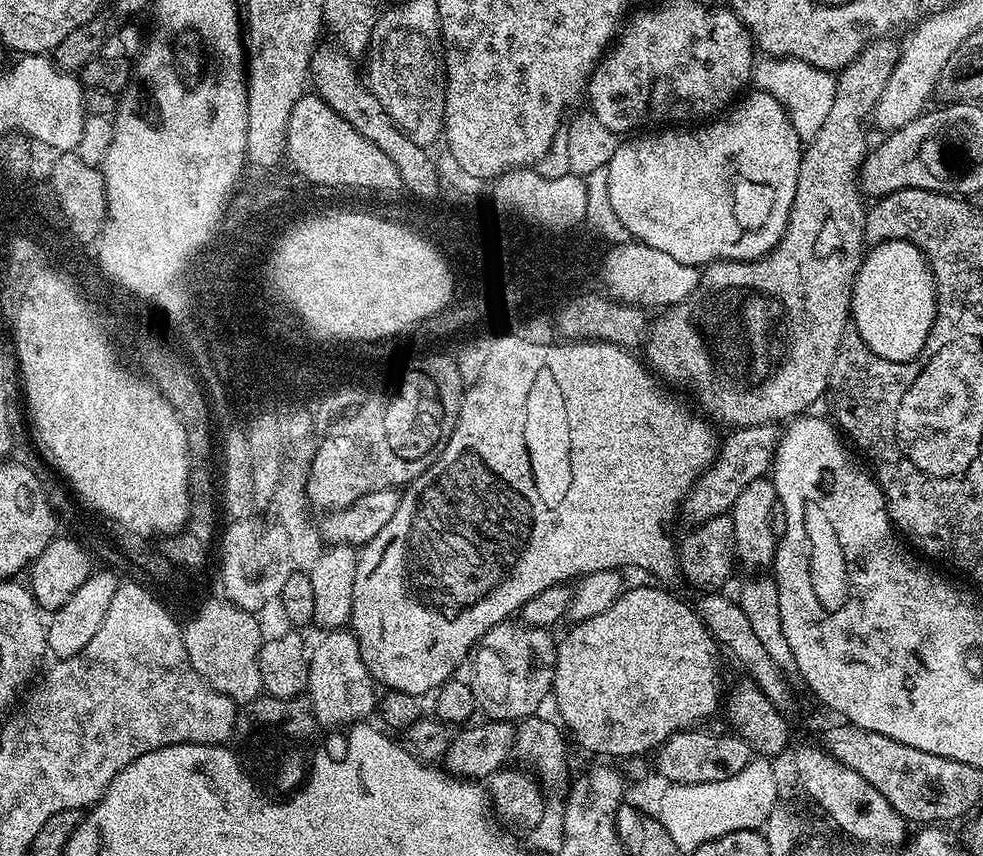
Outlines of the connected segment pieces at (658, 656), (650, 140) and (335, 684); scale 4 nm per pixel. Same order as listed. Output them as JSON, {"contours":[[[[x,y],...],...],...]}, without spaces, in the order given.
{"contours":[[[[656,586],[660,588],[632,588],[629,587],[624,593],[618,597],[618,599],[614,602],[614,606],[610,606],[610,610],[602,610],[602,614],[594,614],[594,618],[590,618],[589,620],[585,620],[583,622],[577,623],[575,626],[572,626],[572,629],[569,630],[568,633],[565,634],[564,640],[562,639],[556,645],[556,665],[554,666],[554,678],[552,679],[552,690],[550,693],[551,699],[554,701],[556,699],[556,708],[560,711],[559,719],[562,721],[563,727],[567,729],[570,733],[572,731],[571,739],[581,744],[582,747],[585,748],[588,752],[597,752],[597,757],[600,758],[612,758],[608,756],[620,756],[619,758],[627,758],[630,756],[643,756],[645,754],[651,753],[653,750],[659,749],[660,745],[666,743],[670,737],[674,735],[674,733],[679,732],[681,730],[687,730],[693,726],[699,725],[701,722],[699,720],[704,720],[707,716],[712,716],[716,711],[718,713],[722,708],[722,694],[720,696],[720,655],[722,655],[721,649],[718,647],[716,643],[715,636],[709,632],[706,625],[704,625],[704,621],[700,619],[700,613],[697,611],[695,607],[692,608],[688,604],[683,604],[682,601],[679,600],[676,596],[671,596],[670,593],[667,592],[667,587],[664,586]]],[[[759,90],[753,91],[753,93],[753,96],[745,95],[731,111],[711,122],[704,122],[699,126],[668,126],[663,130],[649,131],[652,132],[649,136],[636,134],[631,138],[624,138],[619,141],[618,148],[606,167],[609,204],[613,214],[617,216],[621,225],[632,238],[648,247],[654,247],[656,250],[662,250],[665,254],[670,254],[680,263],[695,266],[707,266],[718,260],[759,260],[760,257],[780,245],[780,239],[784,236],[790,218],[792,203],[794,202],[794,190],[798,186],[802,141],[800,135],[794,130],[790,118],[784,113],[783,106],[773,96]]],[[[347,627],[328,630],[324,637],[312,648],[308,657],[308,685],[306,699],[312,703],[312,713],[316,715],[317,725],[336,728],[339,724],[351,726],[364,722],[377,711],[378,688],[358,646],[356,633]]]]}

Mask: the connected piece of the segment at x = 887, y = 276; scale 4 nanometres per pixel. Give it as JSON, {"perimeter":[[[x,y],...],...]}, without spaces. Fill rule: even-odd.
{"perimeter":[[[884,240],[861,260],[852,287],[854,330],[879,357],[911,363],[927,347],[936,320],[936,282],[926,255],[909,240]]]}

